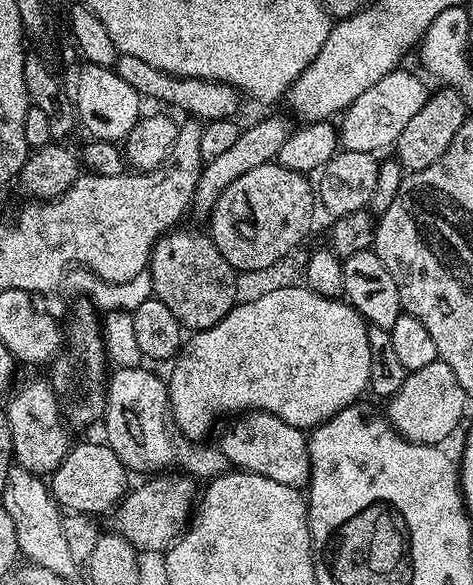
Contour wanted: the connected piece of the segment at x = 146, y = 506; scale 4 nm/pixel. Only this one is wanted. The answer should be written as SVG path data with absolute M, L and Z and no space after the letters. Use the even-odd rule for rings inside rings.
M155 474L144 484L139 484L124 495L114 509L114 531L124 536L140 553L166 553L167 549L183 535L197 504L196 481L187 474Z

